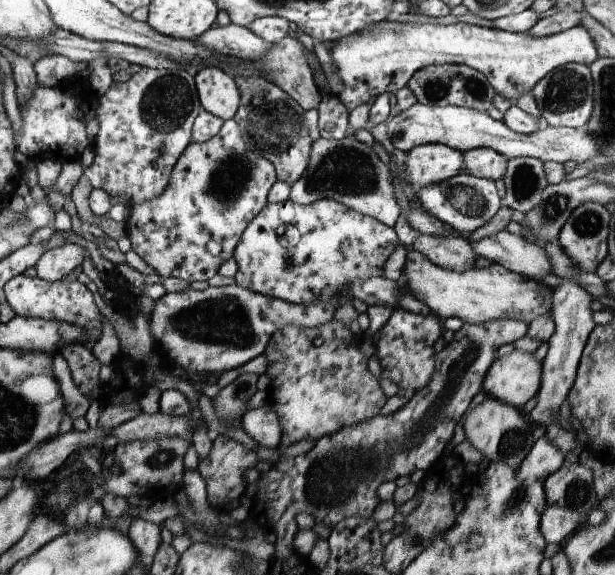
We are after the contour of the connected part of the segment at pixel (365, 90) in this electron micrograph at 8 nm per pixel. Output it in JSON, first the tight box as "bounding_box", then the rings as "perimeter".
{"bounding_box":[330,22,599,112],"perimeter":[[[390,22],[384,29],[348,37],[330,53],[342,81],[339,98],[349,112],[381,93],[398,93],[416,71],[432,64],[468,65],[483,73],[498,94],[516,103],[553,69],[569,63],[589,66],[599,58],[594,37],[581,23],[556,34],[534,37],[528,32],[483,28],[463,22],[412,26]]]}

